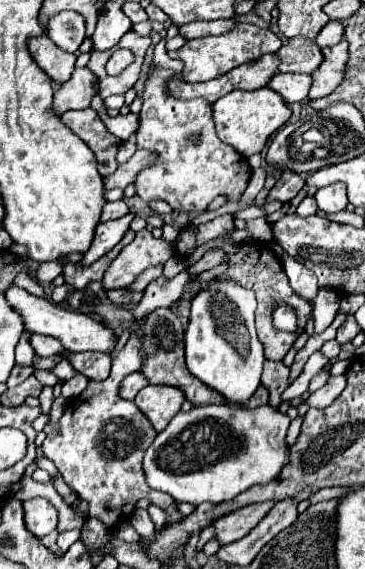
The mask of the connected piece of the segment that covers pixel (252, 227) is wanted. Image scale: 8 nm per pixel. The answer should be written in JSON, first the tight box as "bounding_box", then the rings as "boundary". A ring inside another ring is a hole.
{"bounding_box":[235,218,273,242],"boundary":[[[257,218],[257,220],[235,220],[235,226],[241,228],[241,230],[247,230],[251,232],[253,240],[257,242],[271,242],[273,240],[273,234],[271,234],[271,226],[263,220],[263,218]]]}

